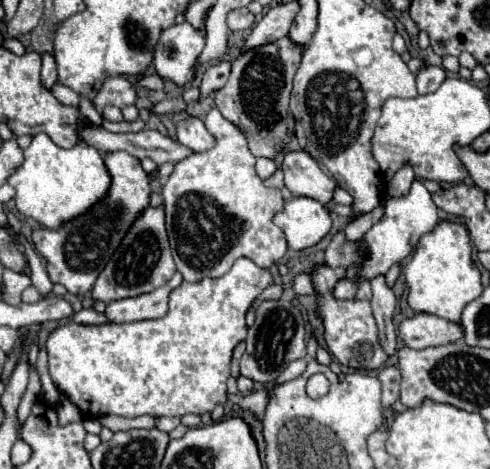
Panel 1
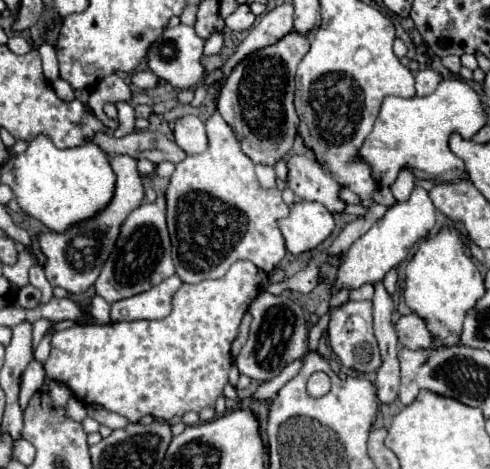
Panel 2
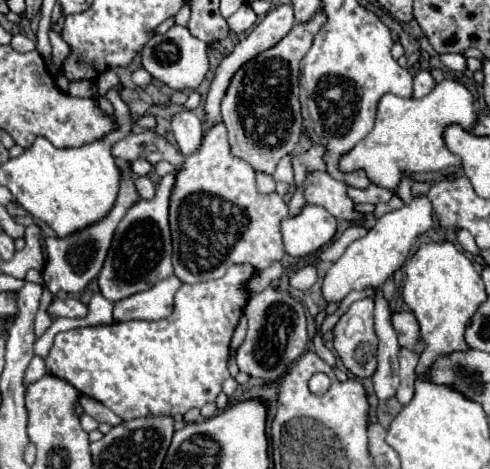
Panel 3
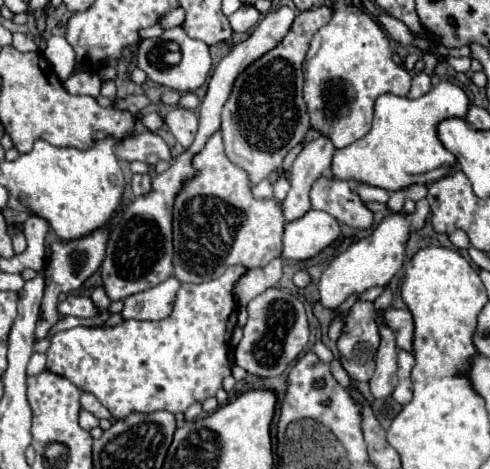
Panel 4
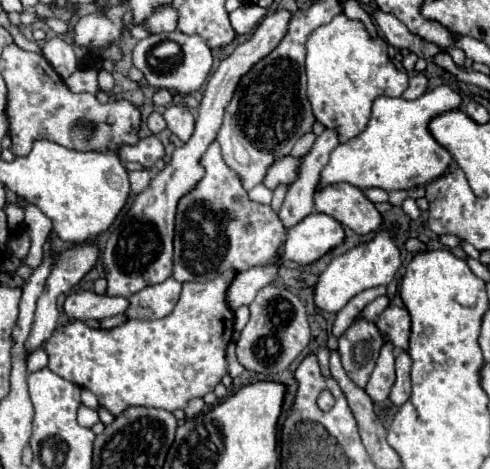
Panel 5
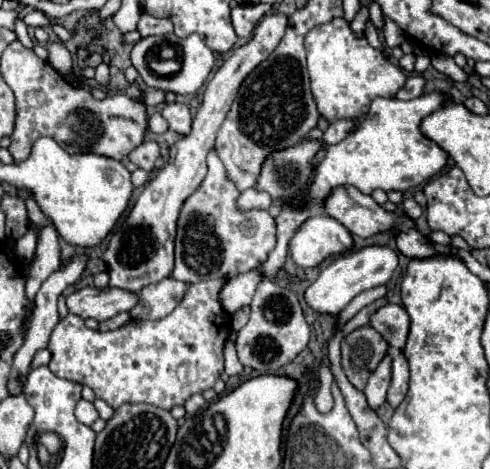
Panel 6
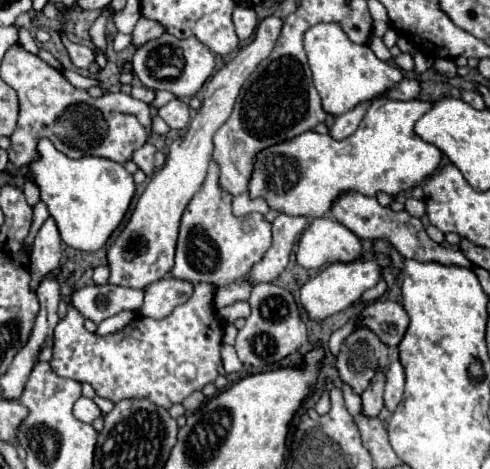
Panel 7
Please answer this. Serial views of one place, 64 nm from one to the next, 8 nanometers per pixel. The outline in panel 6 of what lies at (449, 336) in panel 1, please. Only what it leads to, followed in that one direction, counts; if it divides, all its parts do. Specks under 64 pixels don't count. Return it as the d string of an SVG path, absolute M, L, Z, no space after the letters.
M388 302L382 308L378 308L376 312L372 312L370 326L376 328L376 332L380 332L380 336L384 336L384 340L390 346L402 348L406 342L406 336L408 336L410 318L402 306Z

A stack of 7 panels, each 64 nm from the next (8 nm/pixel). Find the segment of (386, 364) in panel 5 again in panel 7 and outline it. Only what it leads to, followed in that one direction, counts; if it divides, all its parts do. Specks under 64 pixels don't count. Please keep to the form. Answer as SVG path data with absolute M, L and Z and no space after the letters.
M378 372L372 378L370 386L362 392L362 412L364 412L364 416L374 418L374 416L380 414L380 410L384 408L382 392L384 392L384 372Z

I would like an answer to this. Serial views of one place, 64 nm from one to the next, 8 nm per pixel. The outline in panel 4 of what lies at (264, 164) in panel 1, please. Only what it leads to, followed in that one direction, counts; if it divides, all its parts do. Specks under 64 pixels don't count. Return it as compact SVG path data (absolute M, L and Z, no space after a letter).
M262 180L260 184L256 184L252 188L252 194L258 198L258 200L268 200L272 198L272 182L270 180Z

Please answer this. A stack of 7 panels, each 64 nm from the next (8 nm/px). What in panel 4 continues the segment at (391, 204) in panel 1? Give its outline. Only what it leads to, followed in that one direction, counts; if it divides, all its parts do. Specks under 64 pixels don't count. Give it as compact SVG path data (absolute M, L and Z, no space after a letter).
M422 198L416 202L414 214L392 214L382 220L382 224L376 226L376 230L358 242L354 242L350 248L346 248L340 256L336 256L328 268L324 270L318 288L320 288L320 304L328 310L336 310L348 296L362 294L364 290L372 286L386 286L392 276L402 268L404 262L404 244L412 230L422 228L428 218L428 200Z

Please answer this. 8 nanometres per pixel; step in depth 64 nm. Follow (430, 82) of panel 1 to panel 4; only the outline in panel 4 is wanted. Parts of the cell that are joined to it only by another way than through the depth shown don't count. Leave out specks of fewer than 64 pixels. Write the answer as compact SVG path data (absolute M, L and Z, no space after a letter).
M420 72L420 74L416 74L416 76L412 78L412 88L410 88L410 92L408 92L408 98L420 98L420 96L424 96L428 90L430 90L430 78L428 78L424 72Z

